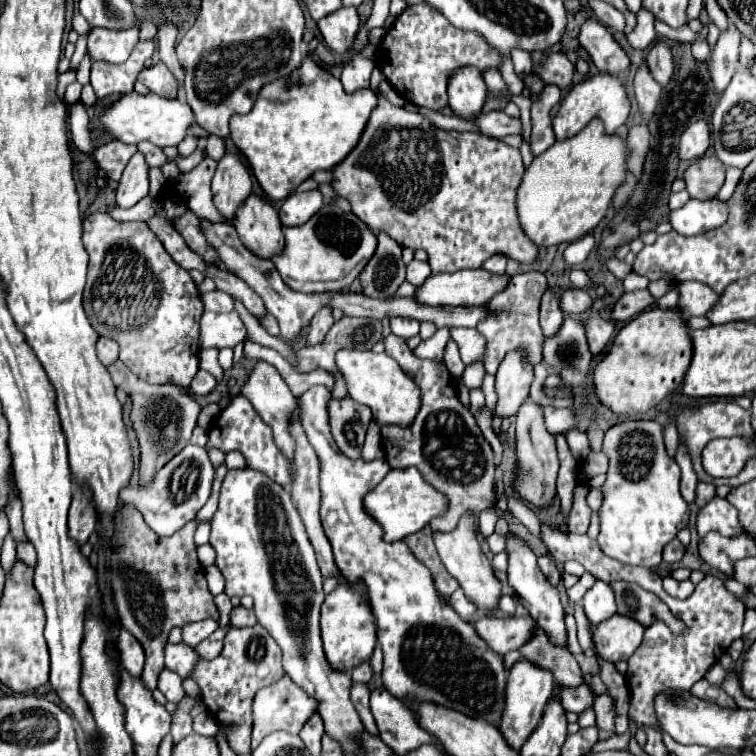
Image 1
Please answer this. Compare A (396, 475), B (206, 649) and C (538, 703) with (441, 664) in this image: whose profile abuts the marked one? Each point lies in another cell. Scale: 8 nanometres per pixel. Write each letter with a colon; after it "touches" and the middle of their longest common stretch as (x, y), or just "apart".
A: touches (372, 517)
B: apart
C: touches (503, 698)

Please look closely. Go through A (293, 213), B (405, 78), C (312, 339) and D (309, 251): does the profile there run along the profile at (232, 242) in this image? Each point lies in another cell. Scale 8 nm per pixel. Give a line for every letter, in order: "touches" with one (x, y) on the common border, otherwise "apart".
A: apart
B: apart
C: touches (314, 315)
D: touches (292, 288)

